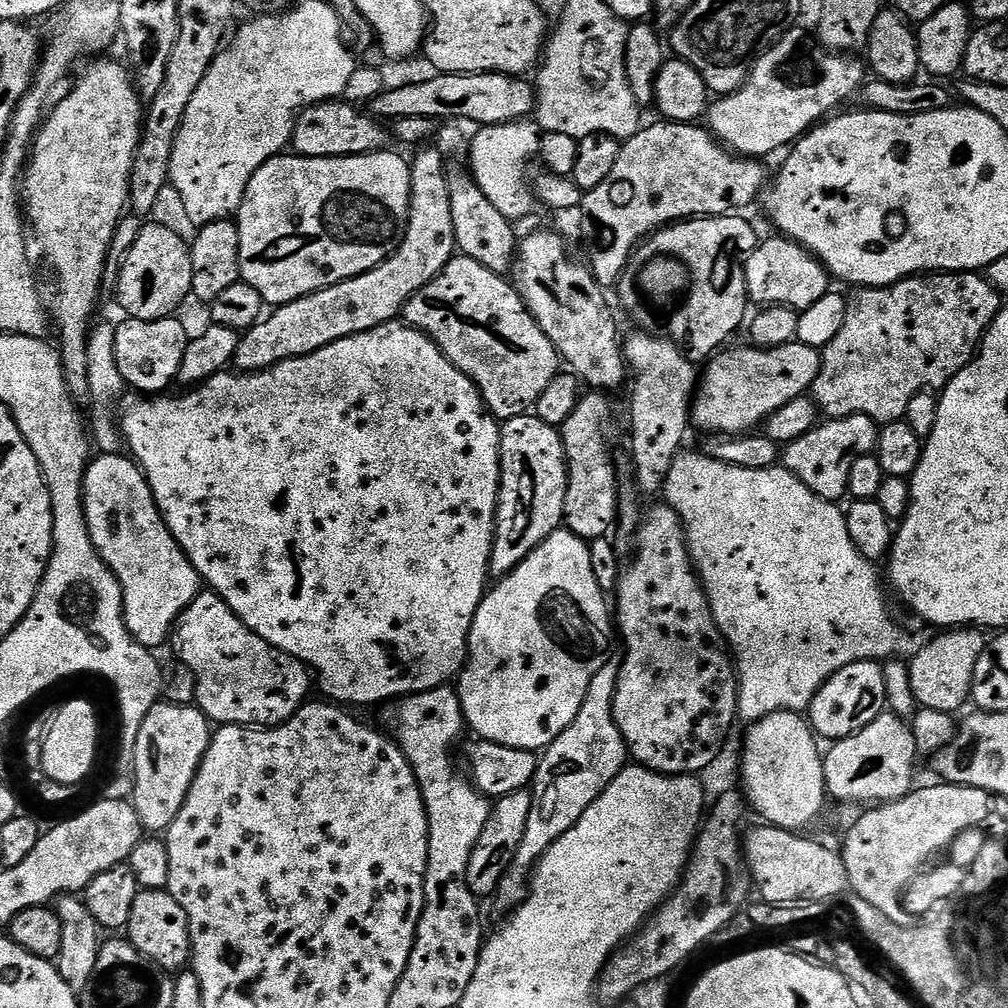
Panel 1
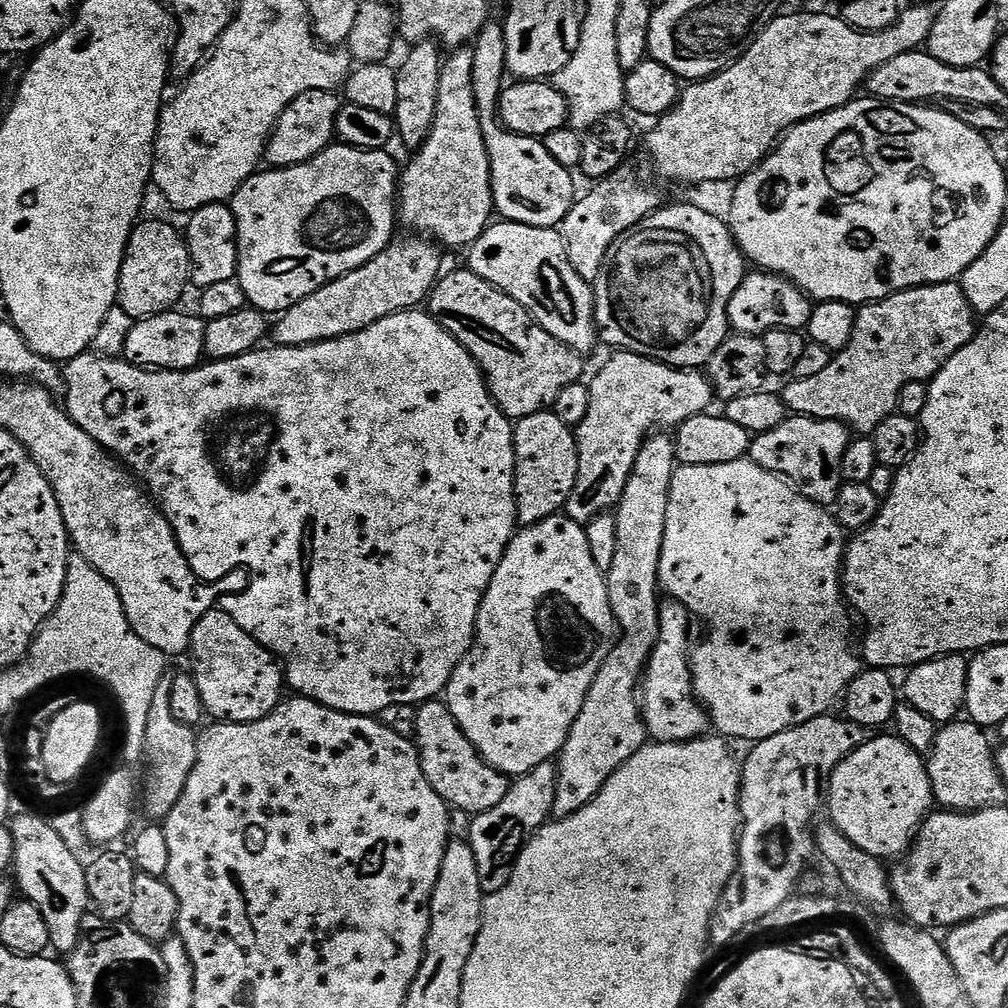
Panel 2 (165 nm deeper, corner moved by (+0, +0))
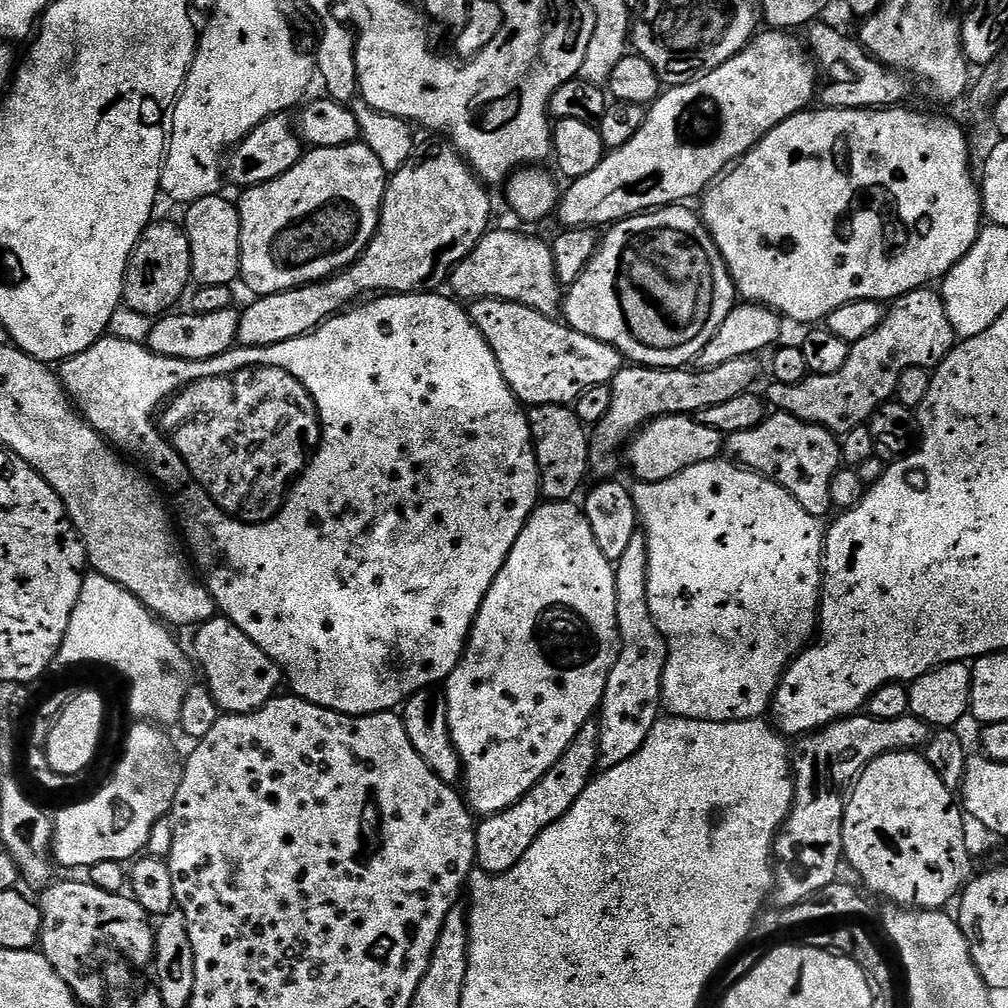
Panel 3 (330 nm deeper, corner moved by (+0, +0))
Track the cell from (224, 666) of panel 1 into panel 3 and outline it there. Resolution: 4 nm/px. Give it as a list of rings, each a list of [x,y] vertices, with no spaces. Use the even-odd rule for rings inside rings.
[[[217,614],[207,620],[205,624],[199,625],[195,632],[196,656],[194,652],[194,660],[199,671],[200,668],[204,671],[203,679],[208,685],[208,689],[214,694],[214,702],[218,702],[221,713],[253,712],[277,695],[276,687],[282,684],[280,667],[249,636],[242,634],[242,630],[238,630],[238,626],[234,626],[234,622],[230,622],[227,616]]]

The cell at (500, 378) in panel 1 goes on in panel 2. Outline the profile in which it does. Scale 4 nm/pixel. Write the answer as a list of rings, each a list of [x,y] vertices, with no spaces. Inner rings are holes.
[[[461,270],[449,276],[441,275],[426,301],[426,308],[474,357],[507,420],[515,422],[551,409],[566,386],[581,383],[585,357],[546,334],[521,304],[478,278],[478,274]]]

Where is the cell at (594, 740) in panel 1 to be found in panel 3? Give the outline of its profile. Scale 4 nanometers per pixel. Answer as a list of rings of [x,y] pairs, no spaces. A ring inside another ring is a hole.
[[[636,531],[634,538],[622,553],[622,558],[615,561],[616,570],[616,605],[618,606],[618,628],[620,630],[620,657],[614,662],[614,670],[610,670],[610,678],[606,682],[604,697],[598,709],[600,725],[600,763],[601,769],[618,766],[618,762],[626,762],[646,742],[646,734],[654,730],[656,721],[662,716],[662,678],[664,667],[668,661],[668,643],[658,630],[654,618],[650,614],[648,601],[648,543],[643,531]]]

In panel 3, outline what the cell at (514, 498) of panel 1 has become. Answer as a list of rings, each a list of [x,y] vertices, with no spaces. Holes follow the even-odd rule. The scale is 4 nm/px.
[[[538,404],[527,409],[528,425],[532,427],[532,442],[536,446],[536,461],[540,467],[540,494],[545,501],[551,502],[554,500],[567,500],[571,501],[572,496],[584,484],[584,475],[589,475],[590,472],[590,436],[586,431],[586,425],[583,424],[576,416],[575,411],[567,404]]]

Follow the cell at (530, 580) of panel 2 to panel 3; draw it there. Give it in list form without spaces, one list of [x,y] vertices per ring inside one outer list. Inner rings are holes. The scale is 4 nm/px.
[[[567,500],[541,503],[532,512],[522,534],[518,534],[518,542],[514,542],[502,570],[498,570],[498,578],[494,578],[482,602],[480,613],[472,623],[472,635],[468,638],[464,657],[446,681],[448,729],[460,755],[460,761],[464,763],[462,792],[469,809],[477,817],[493,816],[514,806],[514,802],[522,799],[547,774],[550,766],[554,766],[554,762],[562,758],[564,751],[574,742],[578,730],[582,730],[582,726],[589,724],[597,715],[606,690],[606,682],[610,678],[610,670],[614,670],[614,662],[618,662],[619,657],[620,630],[616,605],[616,570],[613,561],[608,560],[602,550],[598,550],[598,542],[594,542],[594,530],[590,530],[590,522],[584,517],[584,509],[579,503]]]

